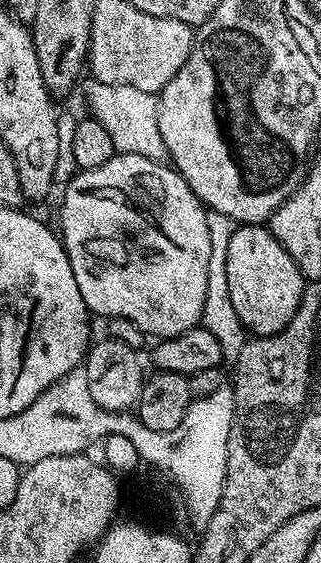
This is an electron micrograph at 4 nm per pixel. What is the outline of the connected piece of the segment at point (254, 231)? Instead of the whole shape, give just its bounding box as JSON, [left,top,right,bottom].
[225,224,305,336]

